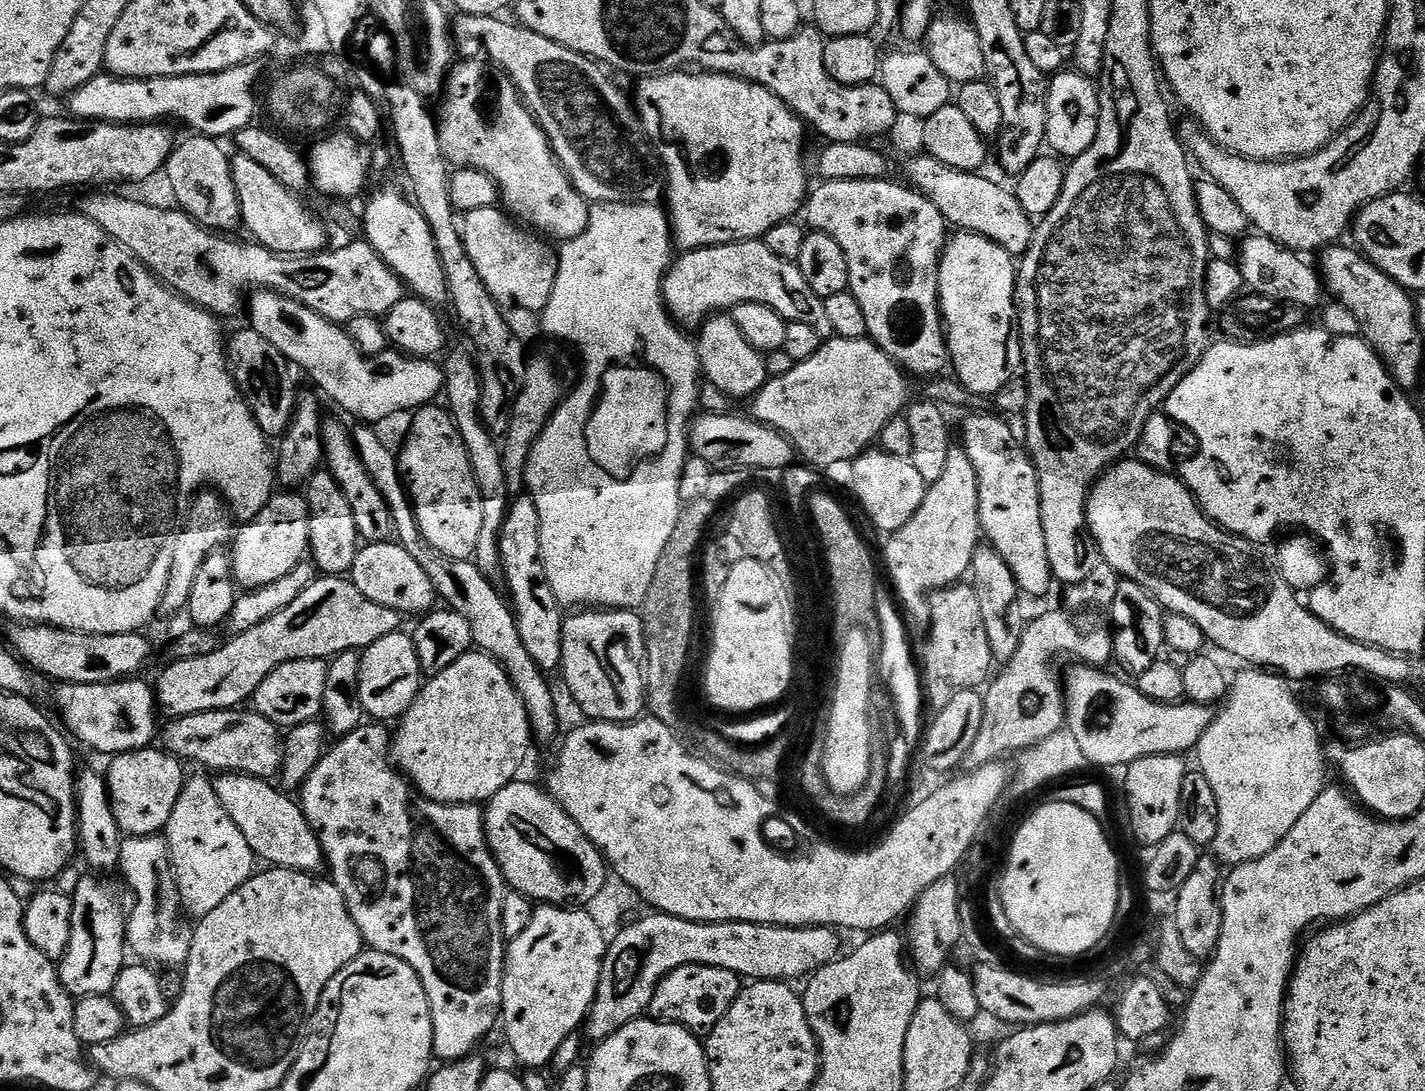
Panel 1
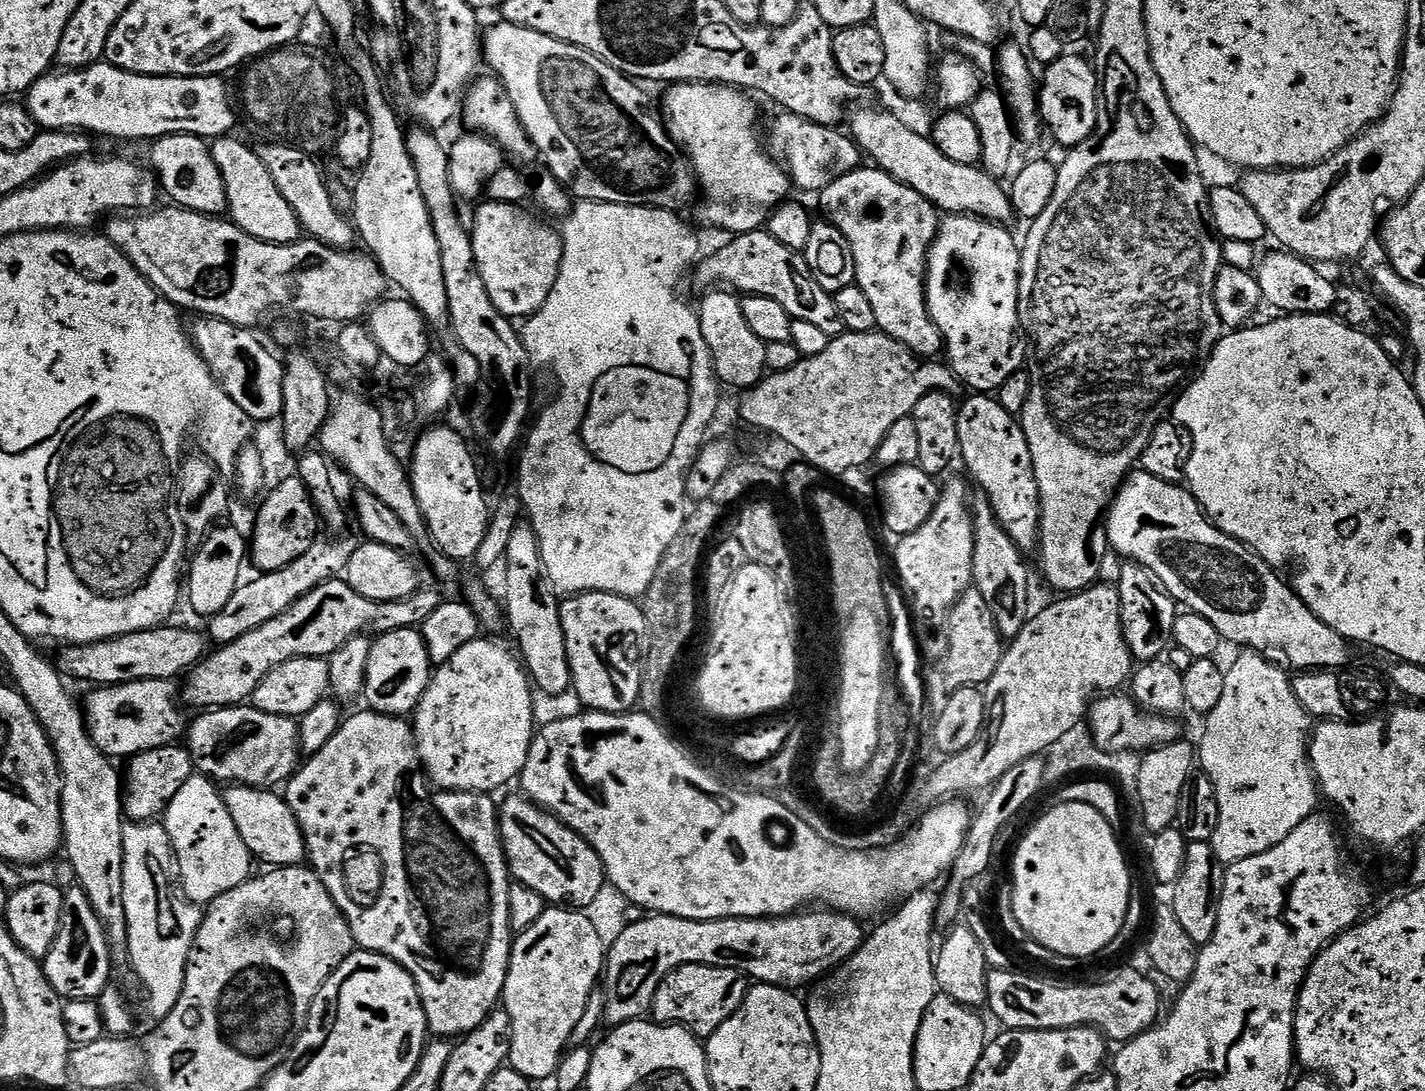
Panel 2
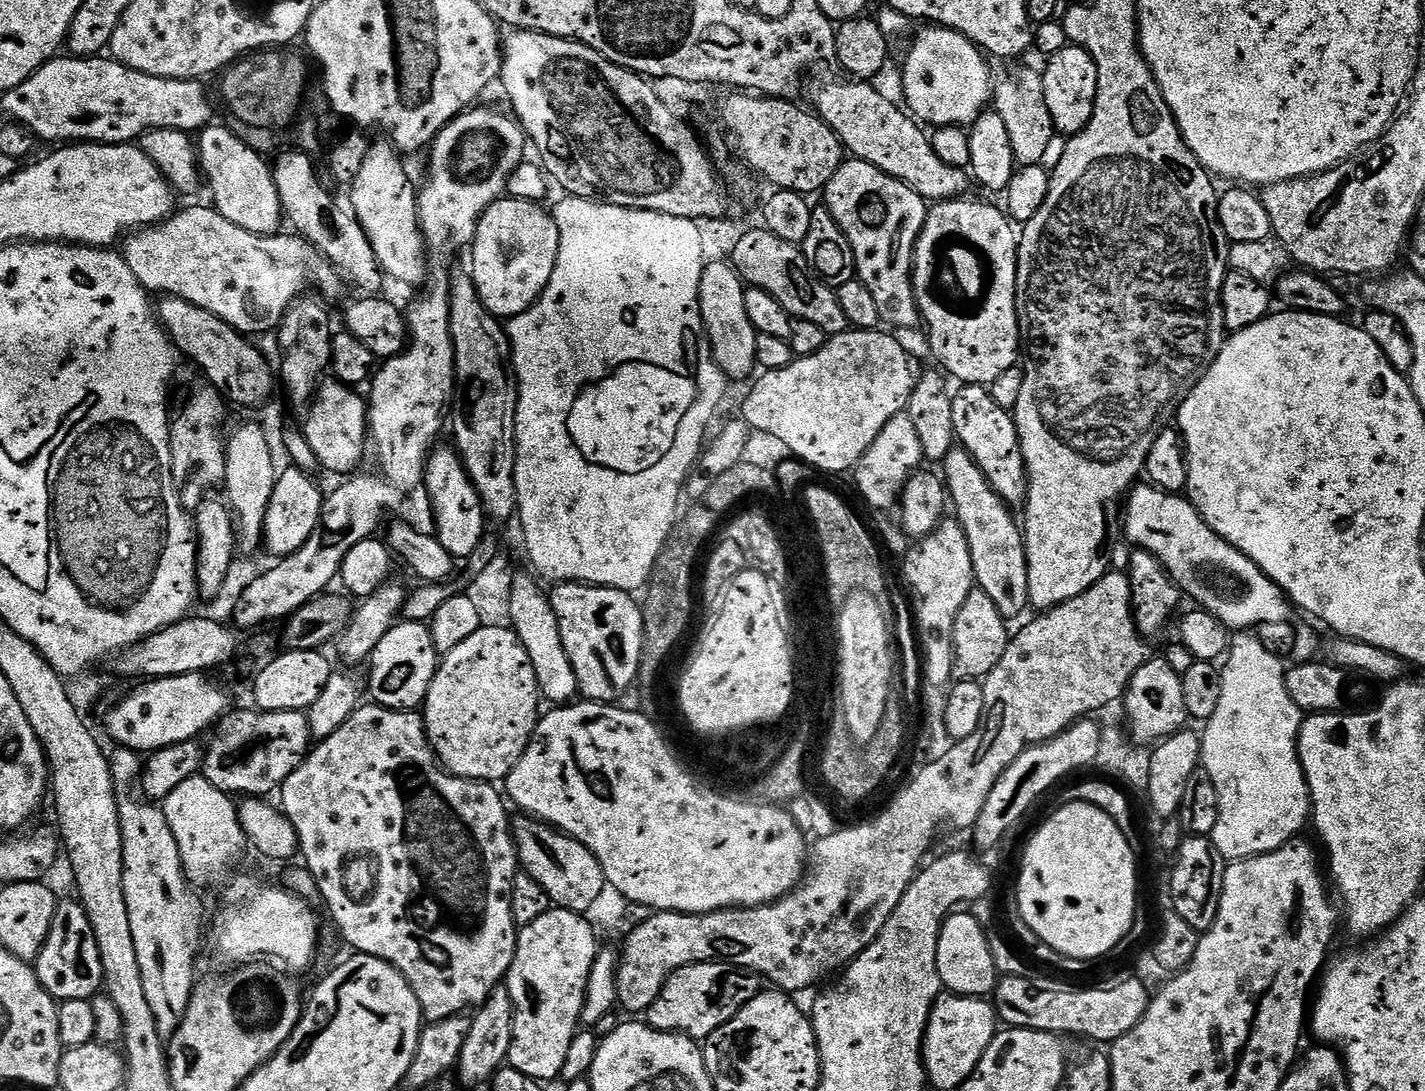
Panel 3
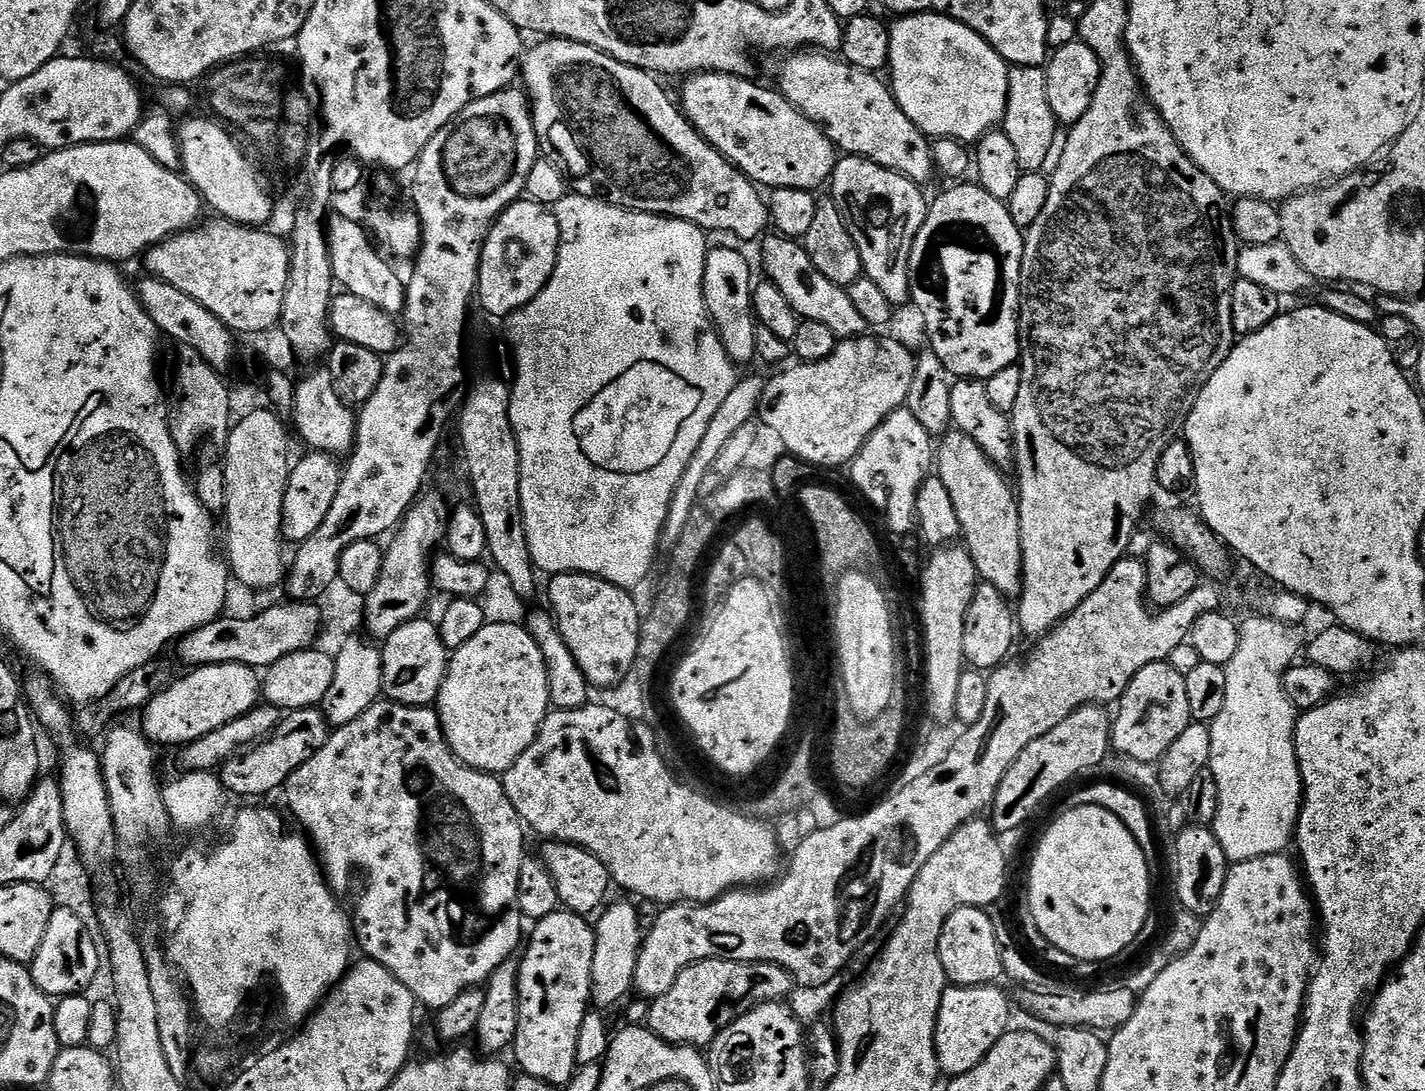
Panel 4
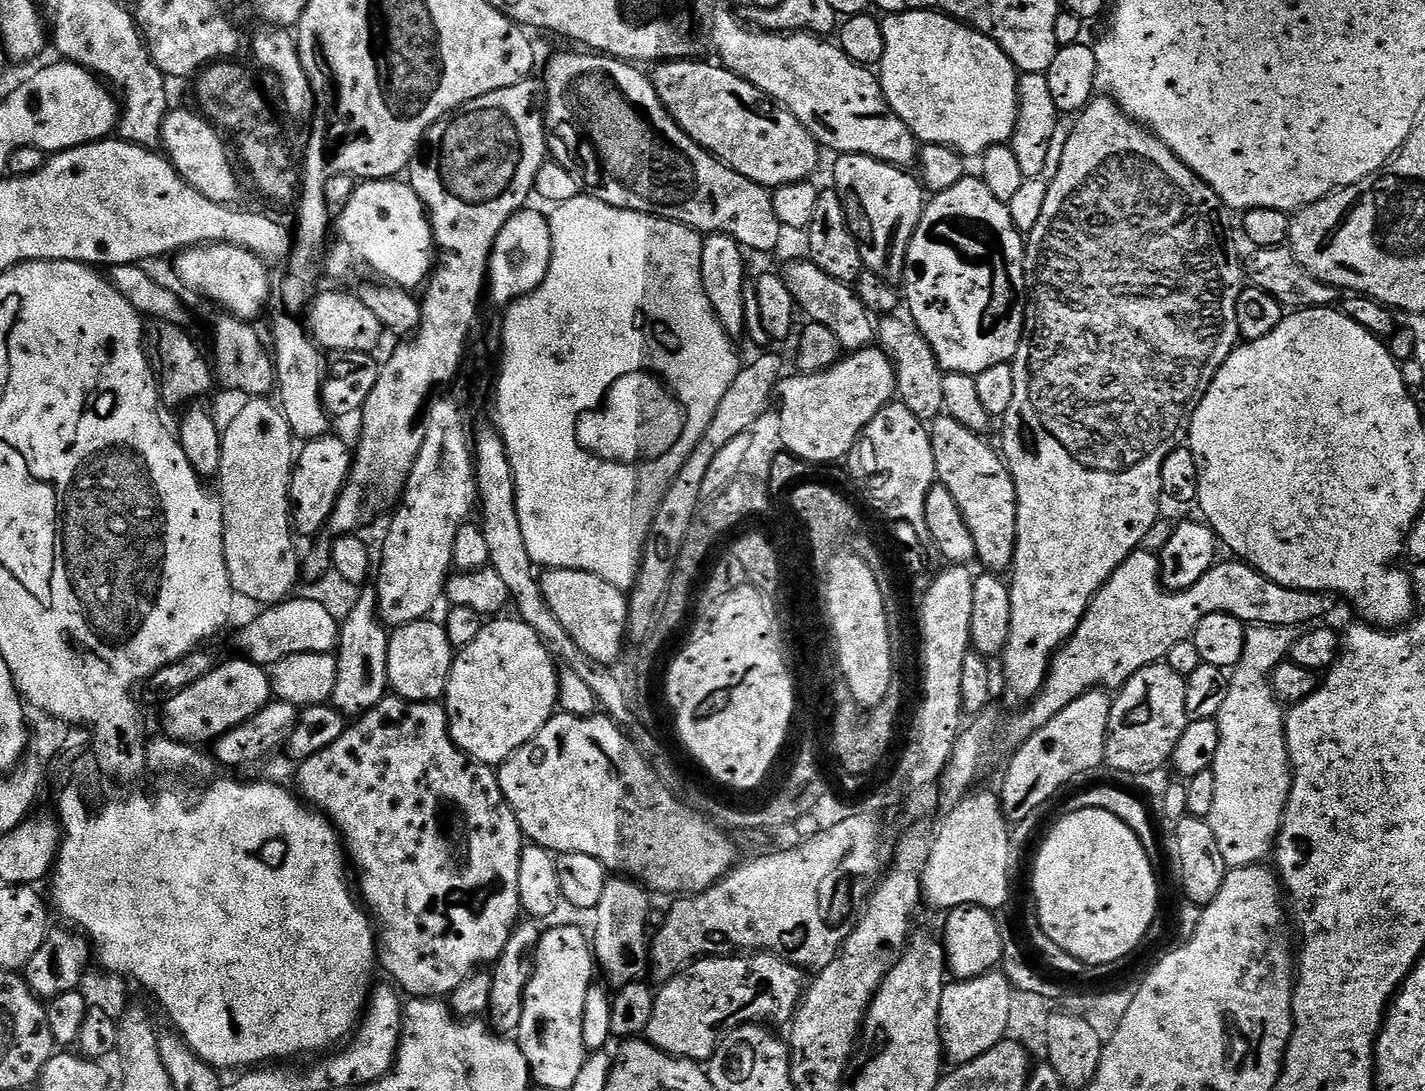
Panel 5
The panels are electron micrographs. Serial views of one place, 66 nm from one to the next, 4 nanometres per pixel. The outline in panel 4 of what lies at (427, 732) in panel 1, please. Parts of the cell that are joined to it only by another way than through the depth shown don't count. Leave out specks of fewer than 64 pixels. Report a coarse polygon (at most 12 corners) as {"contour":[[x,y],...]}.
{"contour":[[523,623],[451,653],[434,707],[479,772],[508,772],[550,711]]}

